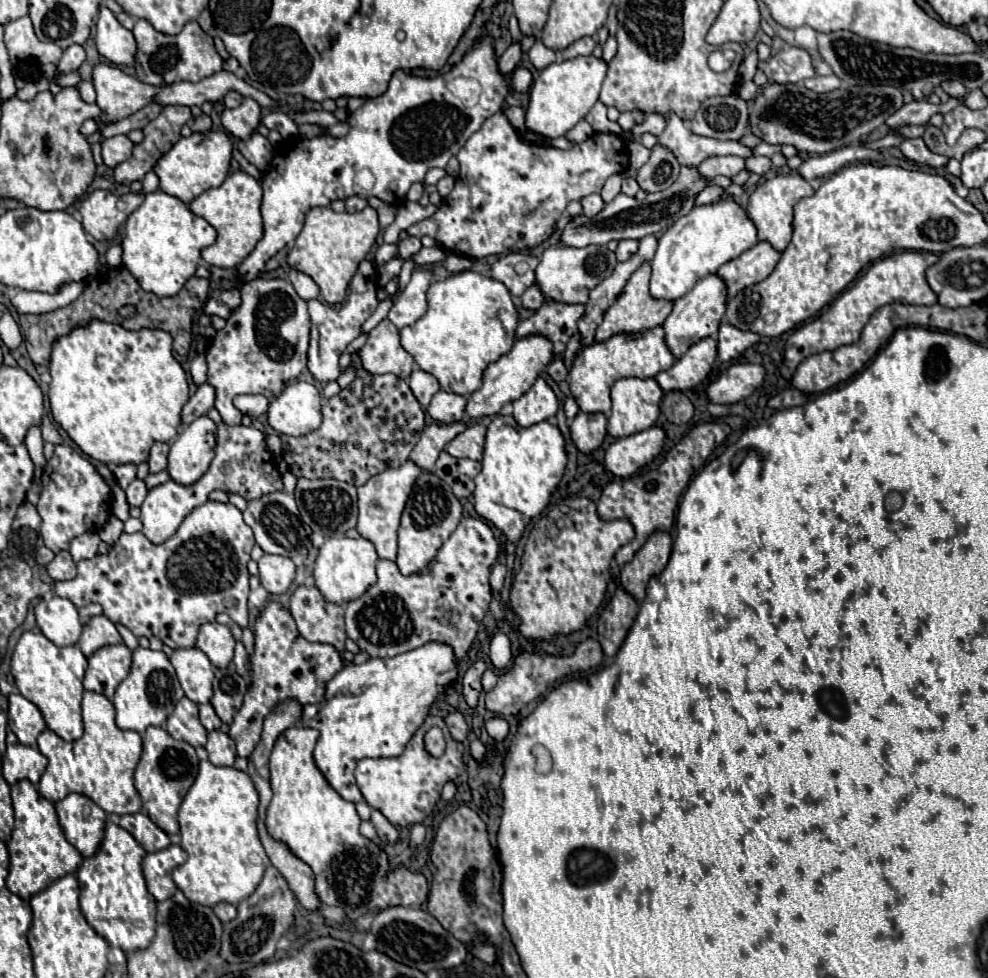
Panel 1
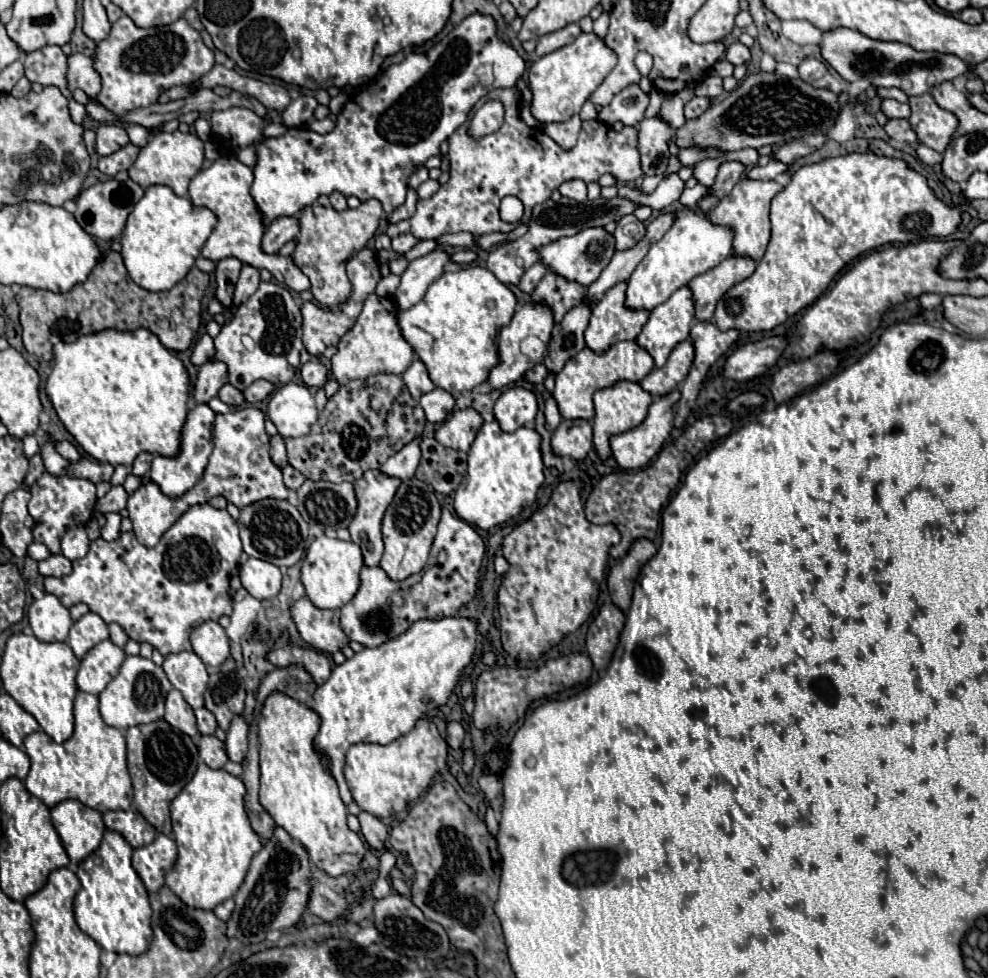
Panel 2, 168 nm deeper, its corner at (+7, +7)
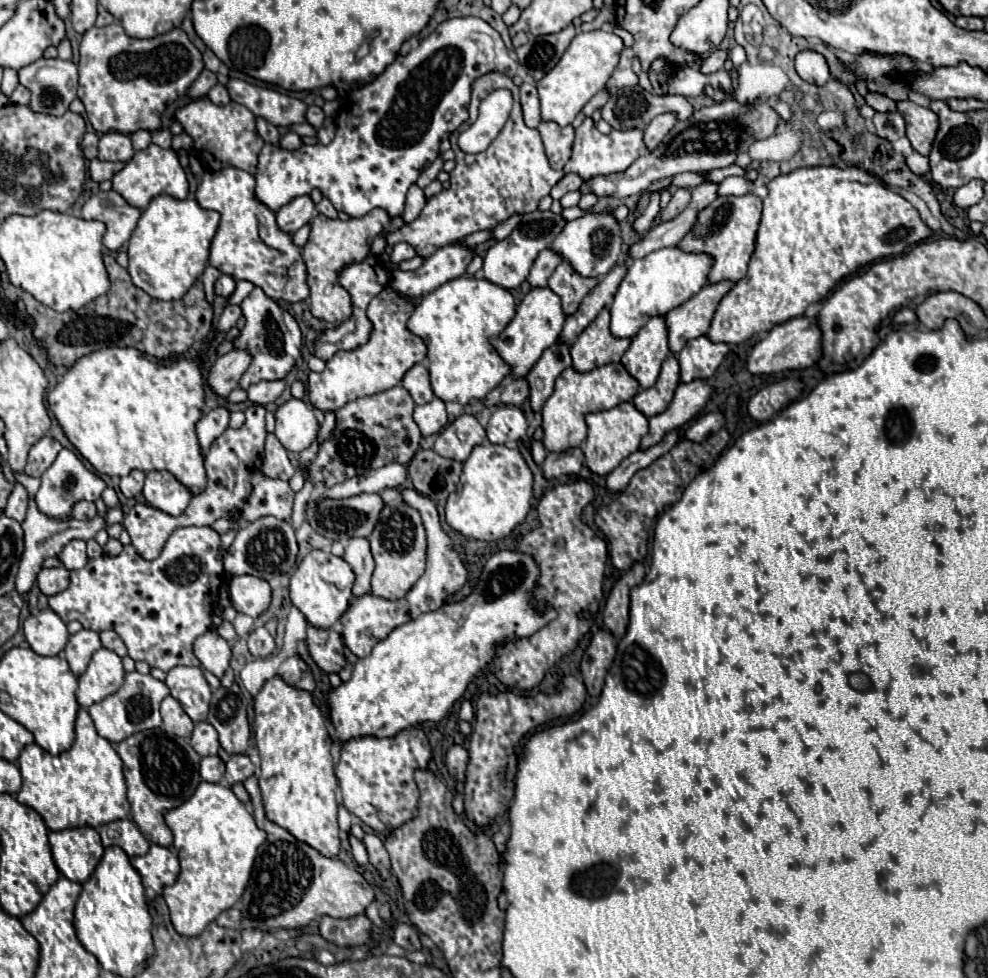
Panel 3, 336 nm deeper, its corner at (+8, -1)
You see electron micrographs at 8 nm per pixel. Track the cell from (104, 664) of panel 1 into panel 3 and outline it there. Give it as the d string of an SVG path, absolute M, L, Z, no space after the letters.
M100 649L92 655L86 671L78 677L76 699L80 707L88 709L90 705L116 693L122 681L124 681L122 659L110 649Z

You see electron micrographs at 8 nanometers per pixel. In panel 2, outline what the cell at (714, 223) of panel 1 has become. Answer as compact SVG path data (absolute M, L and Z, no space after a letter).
M691 209L677 211L673 227L665 233L661 241L651 245L649 253L643 257L643 261L635 267L633 275L627 279L625 307L635 311L637 309L651 311L657 305L665 303L671 293L685 287L693 277L713 269L723 259L727 259L731 255L731 243L733 243L731 229L713 225L709 217L699 215Z

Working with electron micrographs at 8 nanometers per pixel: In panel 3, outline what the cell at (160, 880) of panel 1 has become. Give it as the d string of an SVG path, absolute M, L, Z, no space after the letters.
M152 845L146 855L132 857L130 861L142 877L142 885L146 889L148 899L158 897L162 889L166 885L172 885L180 873L178 857L162 845Z

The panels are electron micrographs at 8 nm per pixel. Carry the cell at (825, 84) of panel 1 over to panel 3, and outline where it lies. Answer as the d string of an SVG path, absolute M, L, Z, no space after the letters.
M802 51L796 55L796 71L804 81L814 85L824 85L830 77L826 59L814 51Z

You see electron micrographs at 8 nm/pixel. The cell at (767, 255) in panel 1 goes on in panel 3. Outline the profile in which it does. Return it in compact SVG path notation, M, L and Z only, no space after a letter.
M718 281L704 285L694 297L666 315L666 327L672 353L678 353L686 341L708 333L718 301L734 287L734 281Z

